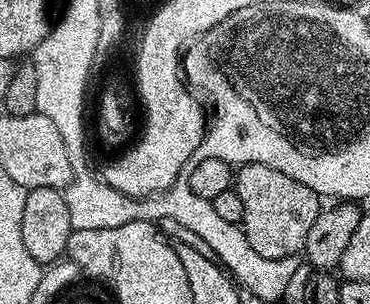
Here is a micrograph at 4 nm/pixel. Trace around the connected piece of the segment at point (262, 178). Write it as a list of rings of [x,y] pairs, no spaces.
[[[263,163],[242,165],[235,173],[235,188],[243,203],[241,228],[247,235],[247,243],[267,259],[297,257],[307,243],[307,235],[319,219],[323,208],[318,190],[307,187],[300,176],[284,173]]]

